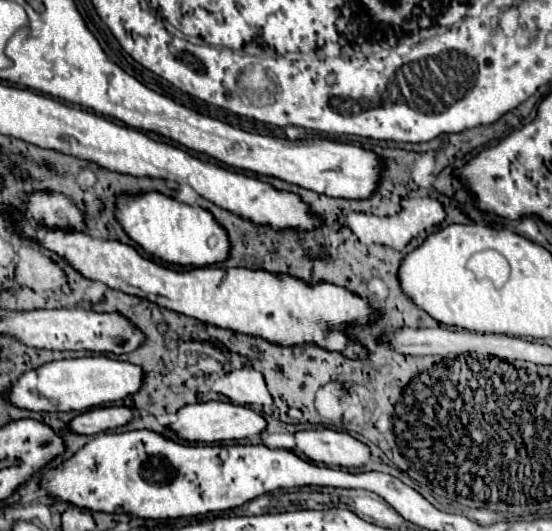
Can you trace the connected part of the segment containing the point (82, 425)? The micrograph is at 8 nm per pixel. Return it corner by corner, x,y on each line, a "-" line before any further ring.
124,405
122,407
100,407
100,409
92,409
92,411
86,411
74,417
70,423
70,429
80,435
98,435
104,431
124,427
136,415
138,411
132,411
130,407
124,407

